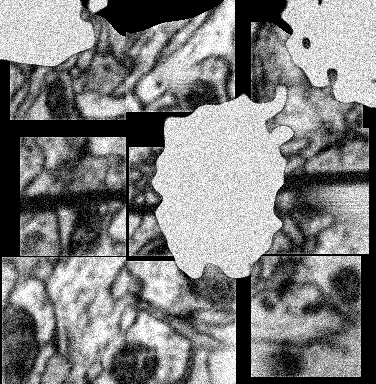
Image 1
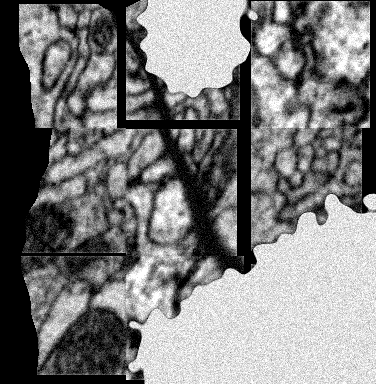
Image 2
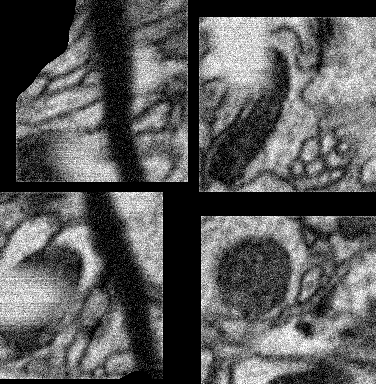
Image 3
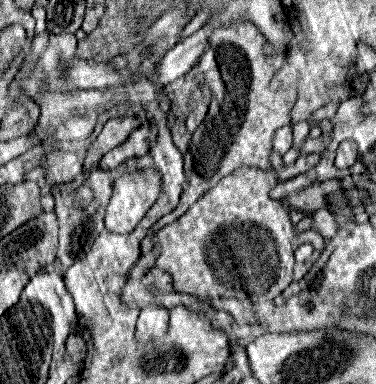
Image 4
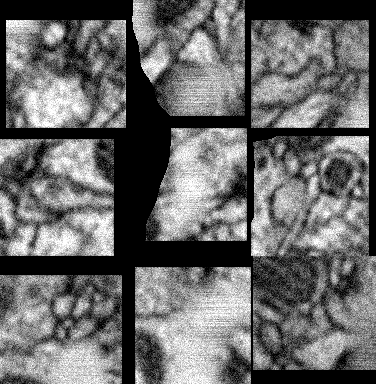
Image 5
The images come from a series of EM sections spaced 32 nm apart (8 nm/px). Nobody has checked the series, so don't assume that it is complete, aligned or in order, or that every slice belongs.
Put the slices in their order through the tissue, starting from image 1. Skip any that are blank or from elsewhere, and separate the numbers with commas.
1, 3, 4, 2, 5

